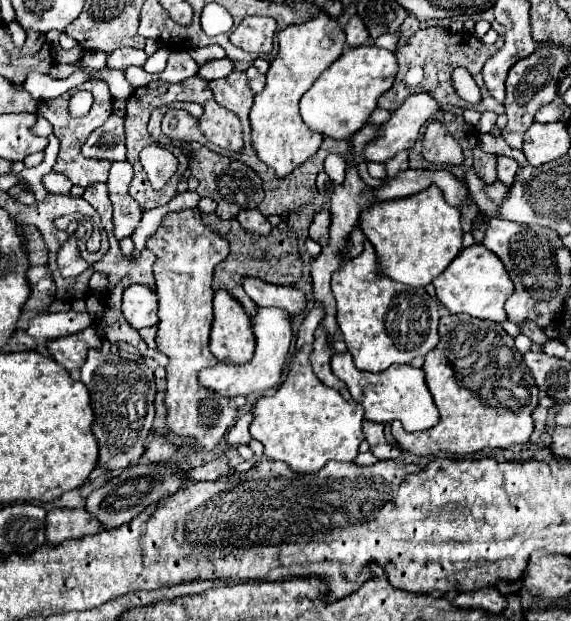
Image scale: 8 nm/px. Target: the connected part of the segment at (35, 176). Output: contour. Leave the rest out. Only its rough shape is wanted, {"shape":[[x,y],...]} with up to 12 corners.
{"shape":[[49,137],[45,159],[37,167],[19,173],[39,189],[41,179],[53,169],[57,137]]}

